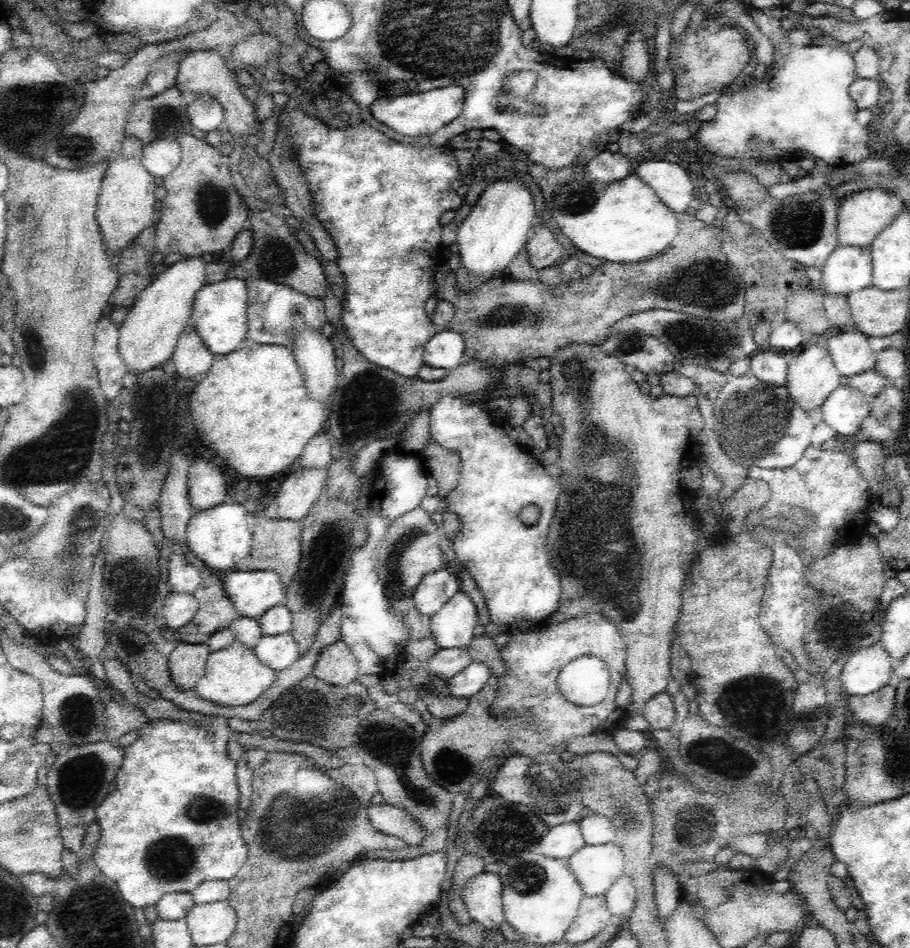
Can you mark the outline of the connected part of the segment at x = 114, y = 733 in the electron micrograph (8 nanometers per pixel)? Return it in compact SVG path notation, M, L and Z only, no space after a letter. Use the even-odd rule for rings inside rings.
M113 698L105 704L104 717L107 725L106 738L114 742L123 734L140 730L148 721L144 711L135 704L118 704Z

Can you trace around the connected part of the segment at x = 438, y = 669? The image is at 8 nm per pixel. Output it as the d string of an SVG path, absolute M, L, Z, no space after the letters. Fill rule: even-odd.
M468 647L440 648L426 662L431 673L448 680L471 663Z

